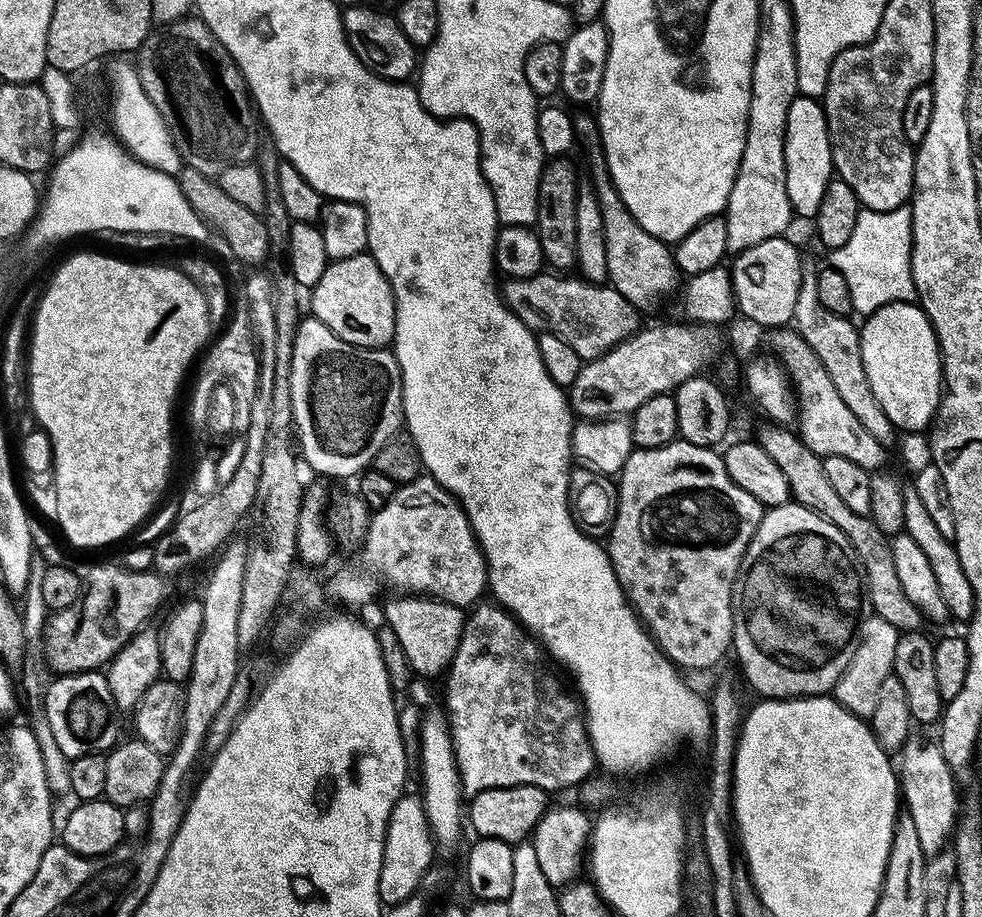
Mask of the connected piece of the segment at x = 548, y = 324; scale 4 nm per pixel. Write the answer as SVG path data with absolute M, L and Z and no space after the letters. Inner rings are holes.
M564 274L505 279L502 284L504 302L531 332L545 332L562 338L562 342L571 346L578 353L578 358L586 362L602 358L641 331L641 313L626 302L616 288L589 284L583 278L568 279L572 278Z

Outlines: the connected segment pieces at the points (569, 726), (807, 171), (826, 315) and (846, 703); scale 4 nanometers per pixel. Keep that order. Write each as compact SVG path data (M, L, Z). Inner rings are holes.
M484 602L479 605L465 619L464 627L460 632L460 645L456 651L456 657L452 659L452 666L447 673L448 693L444 696L443 707L448 717L448 727L451 728L453 750L456 754L457 770L460 771L461 786L463 795L471 798L482 794L486 790L498 790L499 788L517 788L518 786L534 786L541 788L546 793L564 792L567 788L576 790L588 777L597 771L598 765L596 756L592 752L592 740L588 736L588 725L586 713L581 701L575 695L572 696L564 689L564 684L548 669L549 661L546 659L546 652L533 637L529 636L524 625L495 602Z
M799 95L788 111L786 130L786 190L790 194L792 211L808 222L815 221L822 210L822 198L834 179L832 167L832 135L823 103L811 96Z
M805 271L802 282L802 294L798 296L798 310L794 321L795 331L818 354L818 362L826 366L826 374L830 374L838 394L844 396L844 401L851 404L857 410L873 407L872 387L870 378L866 374L866 362L862 358L861 329L852 325L853 321L846 316L839 316L826 306L818 298L818 278L816 272Z
M872 614L863 621L854 662L850 662L850 670L846 670L846 674L842 674L834 693L835 700L843 708L850 710L850 714L854 714L859 720L871 721L872 715L878 711L882 686L885 685L886 678L894 675L896 670L894 658L898 654L898 642L901 635L897 628L890 626L890 622L886 622L886 618L881 616Z

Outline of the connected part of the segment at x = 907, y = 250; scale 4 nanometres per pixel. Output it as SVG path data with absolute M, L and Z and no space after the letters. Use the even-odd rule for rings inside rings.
M907 207L897 212L861 211L854 238L831 256L831 267L837 268L850 285L857 317L867 318L888 304L910 304L917 299L912 277L912 214Z

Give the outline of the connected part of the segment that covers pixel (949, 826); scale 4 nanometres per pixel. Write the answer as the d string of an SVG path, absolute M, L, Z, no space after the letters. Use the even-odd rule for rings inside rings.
M920 734L908 740L900 762L901 793L907 813L914 819L922 850L928 858L935 858L949 847L960 816L956 773L946 762L939 743L926 740Z

